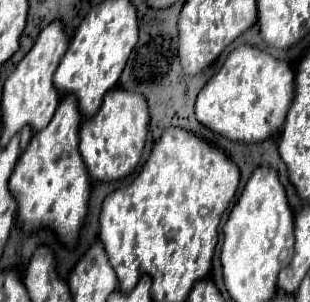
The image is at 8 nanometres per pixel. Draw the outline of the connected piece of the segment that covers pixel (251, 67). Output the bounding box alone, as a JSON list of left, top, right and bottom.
[196,44,294,144]

